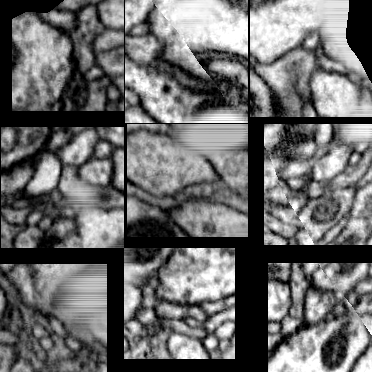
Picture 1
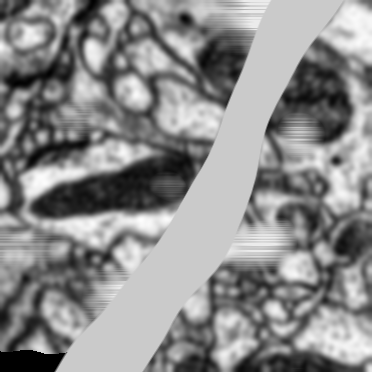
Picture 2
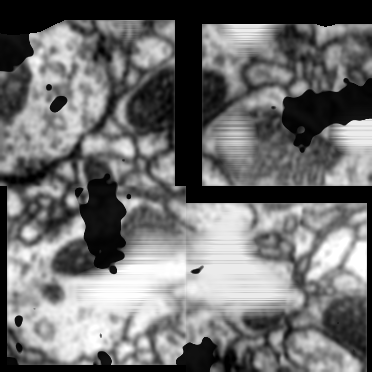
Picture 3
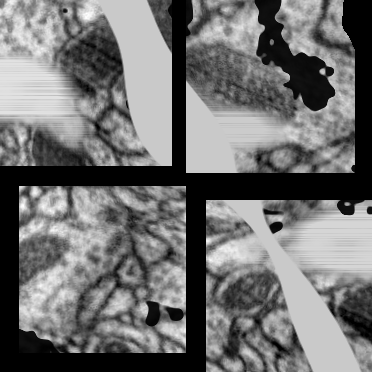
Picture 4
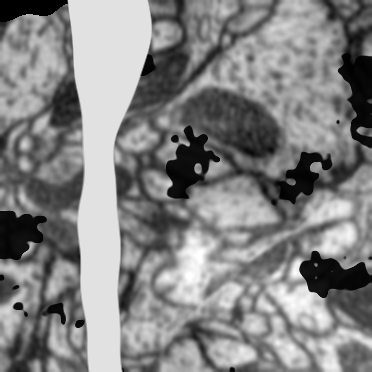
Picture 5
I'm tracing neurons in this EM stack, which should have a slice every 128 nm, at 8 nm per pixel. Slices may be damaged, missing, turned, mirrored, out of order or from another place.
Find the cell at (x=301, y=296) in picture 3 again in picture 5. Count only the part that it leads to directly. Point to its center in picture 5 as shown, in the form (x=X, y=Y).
(x=305, y=302)

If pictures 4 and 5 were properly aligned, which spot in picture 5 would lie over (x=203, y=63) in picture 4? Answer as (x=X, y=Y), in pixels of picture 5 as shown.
(x=207, y=101)

